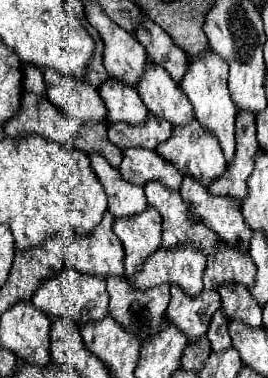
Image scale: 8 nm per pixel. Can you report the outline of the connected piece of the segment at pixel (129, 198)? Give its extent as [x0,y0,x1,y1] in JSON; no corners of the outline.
[88,154,146,218]

